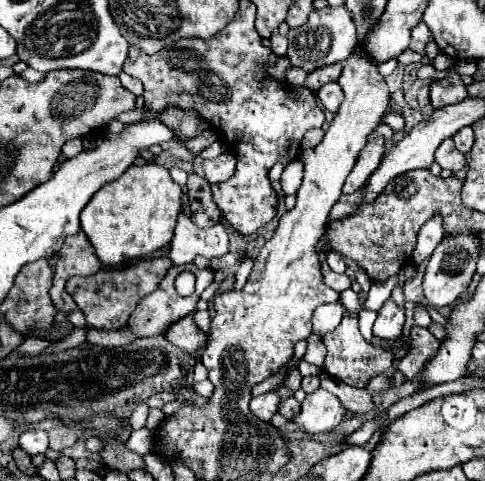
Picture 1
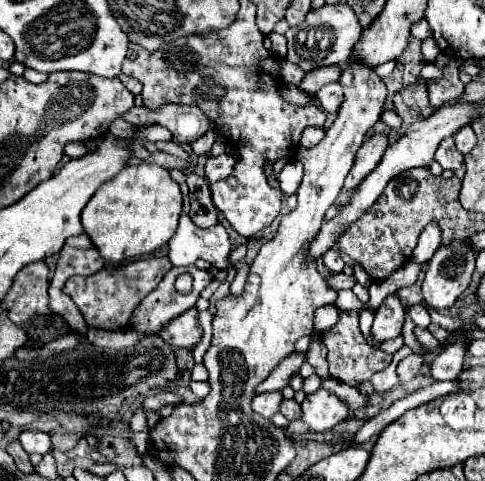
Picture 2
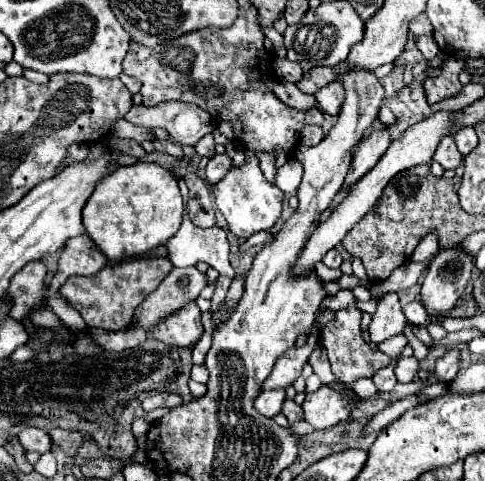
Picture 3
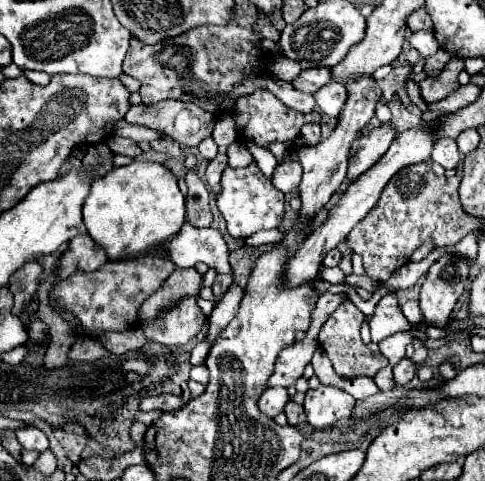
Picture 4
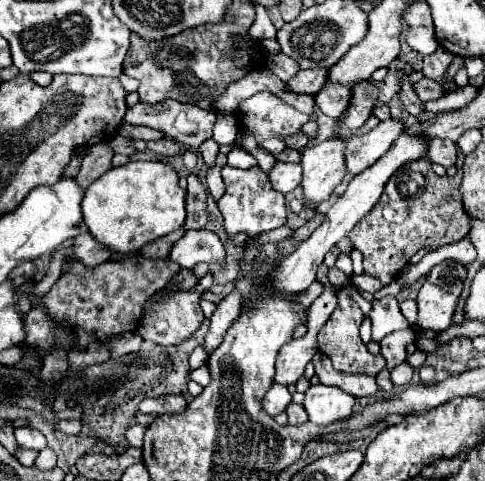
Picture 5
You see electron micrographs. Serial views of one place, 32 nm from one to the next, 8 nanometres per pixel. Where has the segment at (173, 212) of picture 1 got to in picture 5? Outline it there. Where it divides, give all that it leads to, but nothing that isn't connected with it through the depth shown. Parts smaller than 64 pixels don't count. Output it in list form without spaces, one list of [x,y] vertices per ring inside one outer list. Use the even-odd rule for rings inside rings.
[[[162,160],[128,162],[120,168],[110,168],[94,180],[84,194],[82,214],[90,234],[112,250],[112,258],[136,254],[144,244],[182,228],[186,192],[178,184],[174,166]]]

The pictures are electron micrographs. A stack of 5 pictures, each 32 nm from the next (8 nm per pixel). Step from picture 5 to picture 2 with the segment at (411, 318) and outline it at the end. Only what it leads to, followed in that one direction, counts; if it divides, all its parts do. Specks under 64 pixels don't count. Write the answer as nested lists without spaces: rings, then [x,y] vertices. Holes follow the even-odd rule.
[[[420,302],[420,304],[410,304],[406,306],[406,314],[412,318],[412,322],[420,328],[428,328],[430,324],[430,314],[426,310],[426,306]]]

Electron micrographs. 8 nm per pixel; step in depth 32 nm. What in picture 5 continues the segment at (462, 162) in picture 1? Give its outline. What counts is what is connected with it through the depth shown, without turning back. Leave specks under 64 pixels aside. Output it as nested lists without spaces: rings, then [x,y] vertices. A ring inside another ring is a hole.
[[[430,140],[428,142],[428,158],[434,164],[442,164],[442,166],[452,166],[456,164],[456,144],[452,140]]]

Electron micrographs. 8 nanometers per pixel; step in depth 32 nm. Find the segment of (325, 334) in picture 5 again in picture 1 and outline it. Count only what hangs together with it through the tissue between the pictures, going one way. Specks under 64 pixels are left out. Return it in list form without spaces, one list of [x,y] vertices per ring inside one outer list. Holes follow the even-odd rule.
[[[346,314],[342,322],[328,334],[322,336],[322,342],[328,348],[326,356],[326,372],[332,378],[338,378],[350,386],[366,386],[368,380],[380,372],[386,372],[392,364],[392,352],[386,352],[382,348],[374,348],[370,342],[366,342],[358,330],[358,314]]]

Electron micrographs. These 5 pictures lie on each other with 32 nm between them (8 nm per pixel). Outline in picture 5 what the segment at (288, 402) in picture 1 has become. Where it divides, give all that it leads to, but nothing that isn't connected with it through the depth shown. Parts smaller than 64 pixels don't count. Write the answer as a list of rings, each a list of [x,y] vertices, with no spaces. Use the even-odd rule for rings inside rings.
[[[294,402],[288,406],[286,414],[288,414],[288,424],[304,424],[308,420],[308,416],[304,412],[304,406],[294,404]]]

